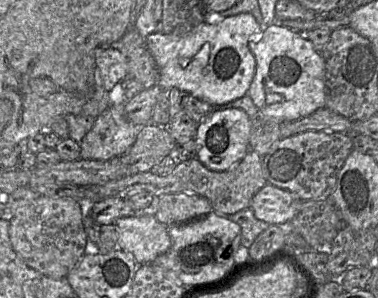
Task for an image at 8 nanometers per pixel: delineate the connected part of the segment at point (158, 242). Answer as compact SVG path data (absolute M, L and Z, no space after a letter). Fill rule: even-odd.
M137 212L132 216L118 218L114 226L118 234L118 248L132 254L138 265L154 262L171 247L168 226L159 222L152 213Z

